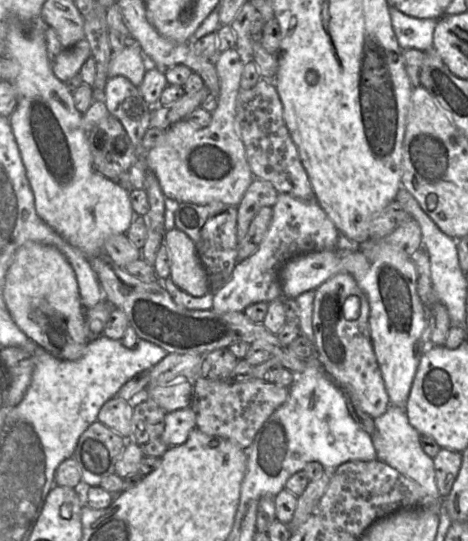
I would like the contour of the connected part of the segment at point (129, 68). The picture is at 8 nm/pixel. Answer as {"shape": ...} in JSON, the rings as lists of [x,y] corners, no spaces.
{"shape":[[[137,43],[127,44],[119,52],[113,52],[108,66],[108,78],[115,76],[126,77],[133,85],[139,87],[146,69],[144,55]]]}

